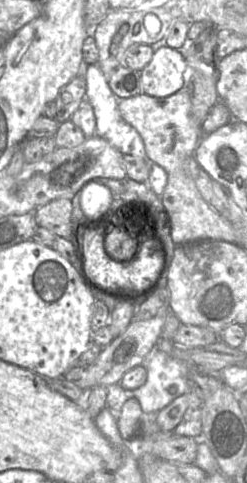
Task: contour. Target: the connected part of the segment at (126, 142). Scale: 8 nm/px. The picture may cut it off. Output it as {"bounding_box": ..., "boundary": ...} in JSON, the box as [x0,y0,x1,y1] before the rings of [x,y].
{"bounding_box":[85,63,147,159],"boundary":[[[97,63],[88,65],[85,80],[86,80],[86,99],[92,105],[96,118],[95,134],[101,138],[106,139],[112,146],[118,149],[123,155],[130,155],[140,159],[147,159],[144,142],[140,134],[137,132],[137,130],[134,127],[126,123],[120,115],[118,109],[118,101],[119,99],[124,99],[124,98],[118,98],[113,94],[110,87],[108,86],[104,74],[102,73]]]}

